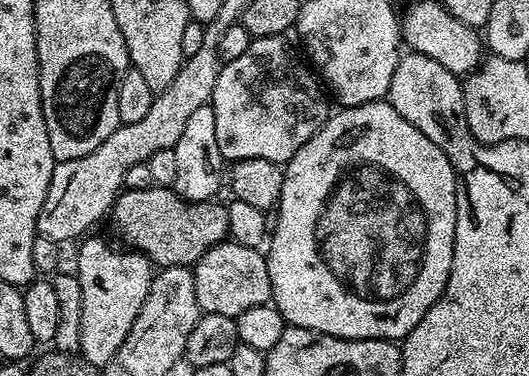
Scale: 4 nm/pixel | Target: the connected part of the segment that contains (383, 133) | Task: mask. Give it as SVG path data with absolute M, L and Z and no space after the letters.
M381 99L378 101L371 101L365 105L349 105L341 108L339 111L341 113L333 112L331 116L329 116L326 124L323 125L322 128L320 128L319 131L283 166L284 182L282 183L282 195L280 196L280 204L278 206L280 212L278 215L278 227L270 234L270 240L266 245L268 270L270 271L270 283L272 284L271 304L275 305L276 309L284 316L284 320L289 326L297 325L298 327L309 329L315 333L325 333L331 337L345 337L351 341L374 339L375 341L400 343L403 342L405 337L410 335L410 331L414 331L414 327L418 327L418 323L422 323L422 315L426 315L430 311L430 307L436 305L437 299L444 296L446 283L452 279L454 227L458 224L458 174L452 165L452 160L442 151L442 147L438 147L438 143L430 143L430 139L426 135L422 135L422 131L418 127L414 127L414 123L410 119L406 119L403 113L397 111L395 105L393 105L391 101Z

